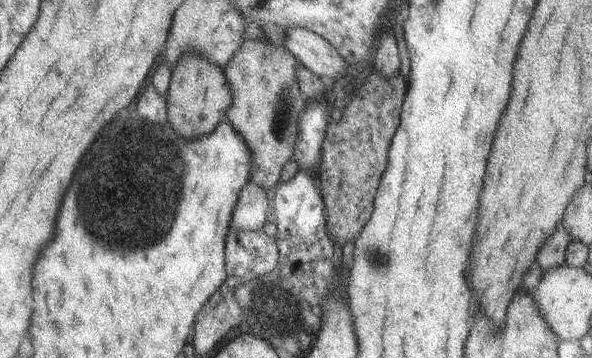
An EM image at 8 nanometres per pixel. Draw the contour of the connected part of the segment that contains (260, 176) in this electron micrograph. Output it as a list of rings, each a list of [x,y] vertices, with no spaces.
[[[245,38],[222,68],[232,95],[232,102],[225,110],[224,119],[236,129],[236,132],[240,133],[252,153],[249,182],[256,183],[260,188],[269,192],[278,183],[281,167],[285,165],[286,161],[292,160],[298,119],[304,110],[305,99],[301,95],[296,80],[298,65],[299,61],[285,47],[276,46],[268,39]]]

